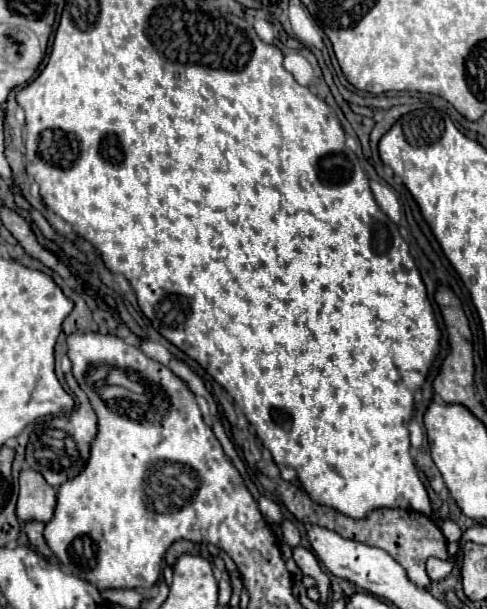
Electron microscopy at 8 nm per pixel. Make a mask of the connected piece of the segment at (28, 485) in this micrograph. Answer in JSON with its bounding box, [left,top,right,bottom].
[17,469,55,523]

